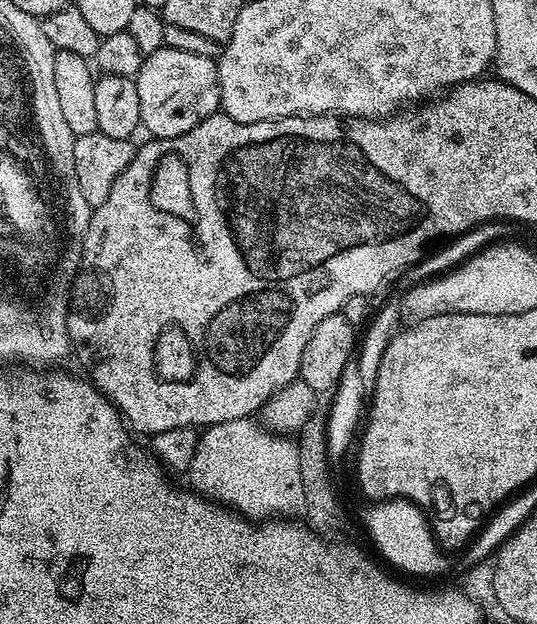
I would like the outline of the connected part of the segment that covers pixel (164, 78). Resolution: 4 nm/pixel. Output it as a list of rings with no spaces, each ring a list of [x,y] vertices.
[[[164,46],[142,59],[135,79],[139,90],[141,128],[158,140],[170,140],[187,134],[221,108],[214,57]]]

